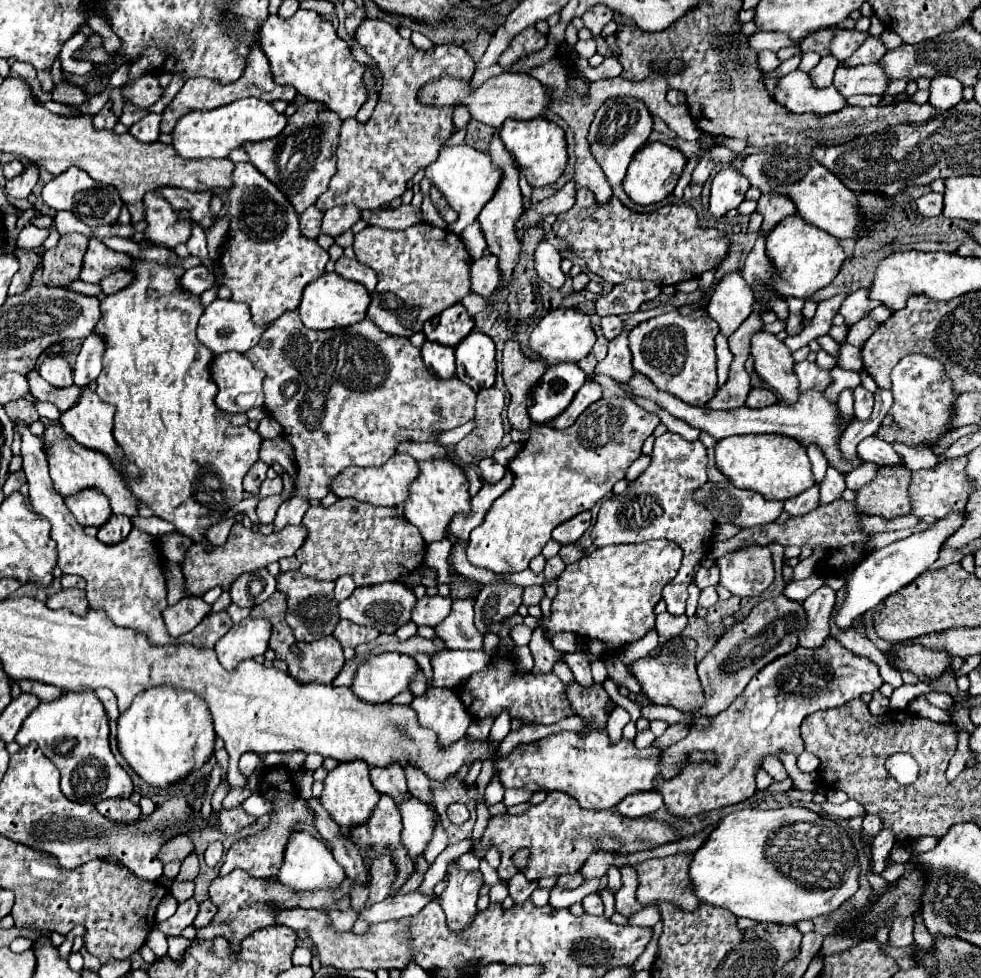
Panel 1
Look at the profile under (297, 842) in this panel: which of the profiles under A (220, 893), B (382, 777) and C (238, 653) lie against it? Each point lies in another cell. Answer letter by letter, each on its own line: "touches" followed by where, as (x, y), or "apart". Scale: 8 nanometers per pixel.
A: touches (309, 891)
B: apart
C: apart

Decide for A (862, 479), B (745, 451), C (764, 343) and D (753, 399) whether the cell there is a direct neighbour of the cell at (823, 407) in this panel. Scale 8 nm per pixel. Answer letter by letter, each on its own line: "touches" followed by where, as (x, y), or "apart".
A: touches (854, 468)
B: touches (765, 433)
C: touches (790, 404)
D: touches (761, 407)

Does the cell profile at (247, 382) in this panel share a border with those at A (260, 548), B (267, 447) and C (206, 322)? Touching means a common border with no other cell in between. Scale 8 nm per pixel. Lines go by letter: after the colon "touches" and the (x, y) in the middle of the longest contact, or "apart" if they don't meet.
A: apart
B: apart
C: touches (230, 350)

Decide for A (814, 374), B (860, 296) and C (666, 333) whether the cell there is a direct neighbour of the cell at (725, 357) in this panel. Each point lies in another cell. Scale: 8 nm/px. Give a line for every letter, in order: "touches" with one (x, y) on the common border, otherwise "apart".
A: apart
B: apart
C: touches (716, 361)

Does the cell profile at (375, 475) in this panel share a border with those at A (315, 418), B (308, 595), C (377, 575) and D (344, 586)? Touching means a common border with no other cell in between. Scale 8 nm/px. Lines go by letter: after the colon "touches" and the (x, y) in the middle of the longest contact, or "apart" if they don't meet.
A: touches (359, 467)
B: apart
C: touches (369, 503)
D: apart

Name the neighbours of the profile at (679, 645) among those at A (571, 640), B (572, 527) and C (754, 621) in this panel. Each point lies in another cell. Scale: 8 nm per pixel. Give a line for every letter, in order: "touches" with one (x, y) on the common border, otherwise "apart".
A: apart
B: apart
C: touches (680, 708)

